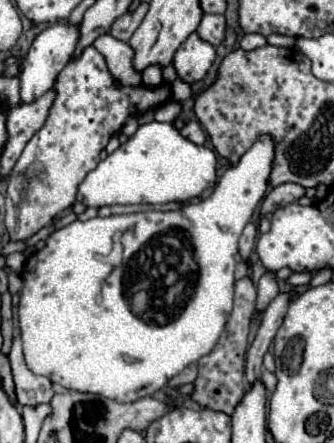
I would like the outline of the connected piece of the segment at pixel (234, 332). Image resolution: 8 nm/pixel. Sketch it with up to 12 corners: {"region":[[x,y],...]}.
{"region":[[236,281],[234,309],[198,361],[192,399],[232,415],[244,395],[244,353],[256,287]]}

